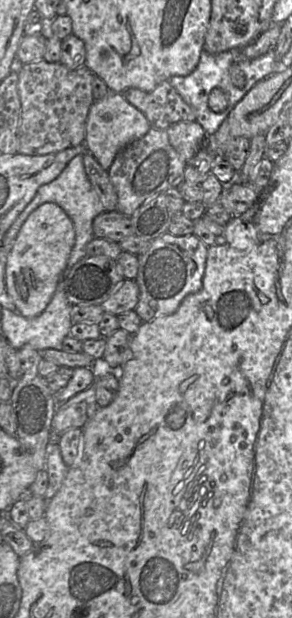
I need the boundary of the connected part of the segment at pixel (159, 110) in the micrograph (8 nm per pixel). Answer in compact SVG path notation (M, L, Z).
M169 80L160 83L153 91L127 88L124 98L148 119L151 128L166 130L181 121L195 121L193 109L182 99Z

